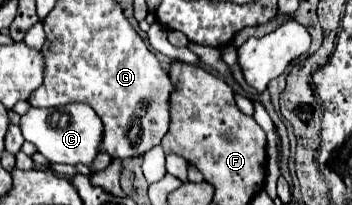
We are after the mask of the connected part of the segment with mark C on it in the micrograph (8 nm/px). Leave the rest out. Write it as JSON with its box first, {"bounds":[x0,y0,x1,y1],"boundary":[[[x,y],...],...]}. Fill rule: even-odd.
{"bounds":[21,102,103,166],"boundary":[[[71,102],[59,108],[31,108],[25,116],[21,116],[21,132],[27,142],[35,144],[35,148],[49,160],[57,164],[85,164],[91,166],[95,156],[99,154],[99,146],[103,142],[103,122],[97,112],[83,104]]]}

